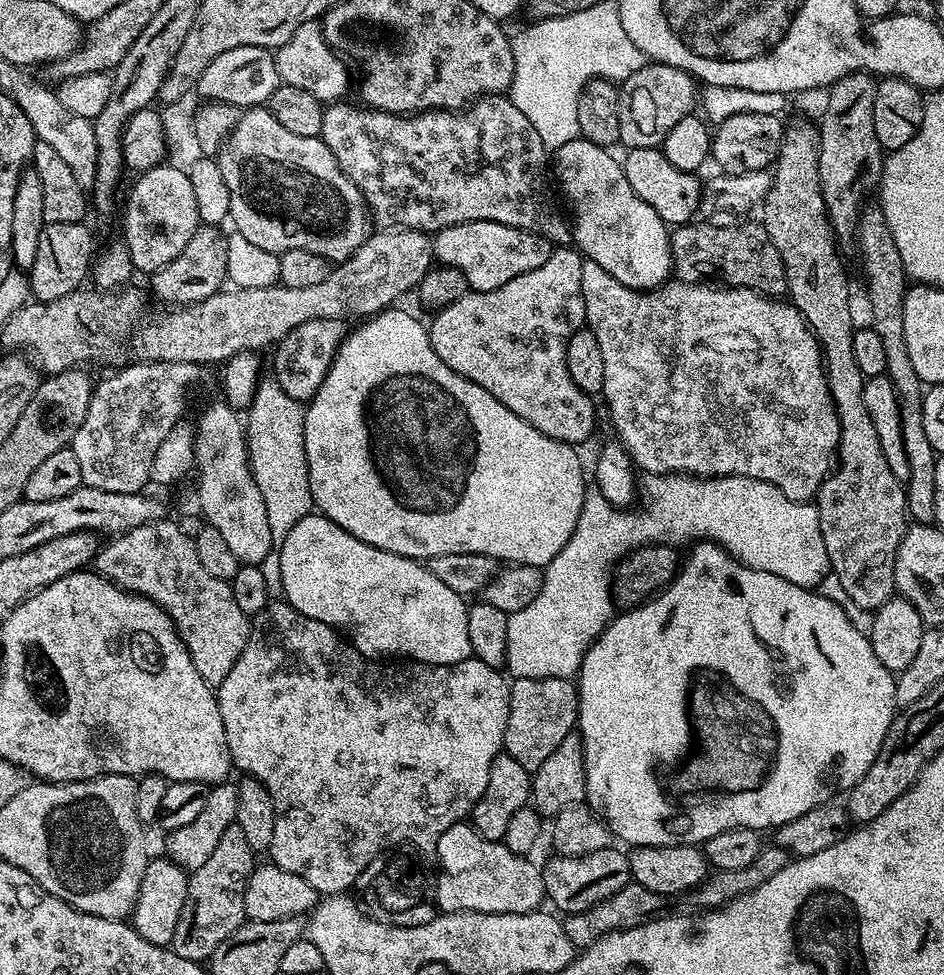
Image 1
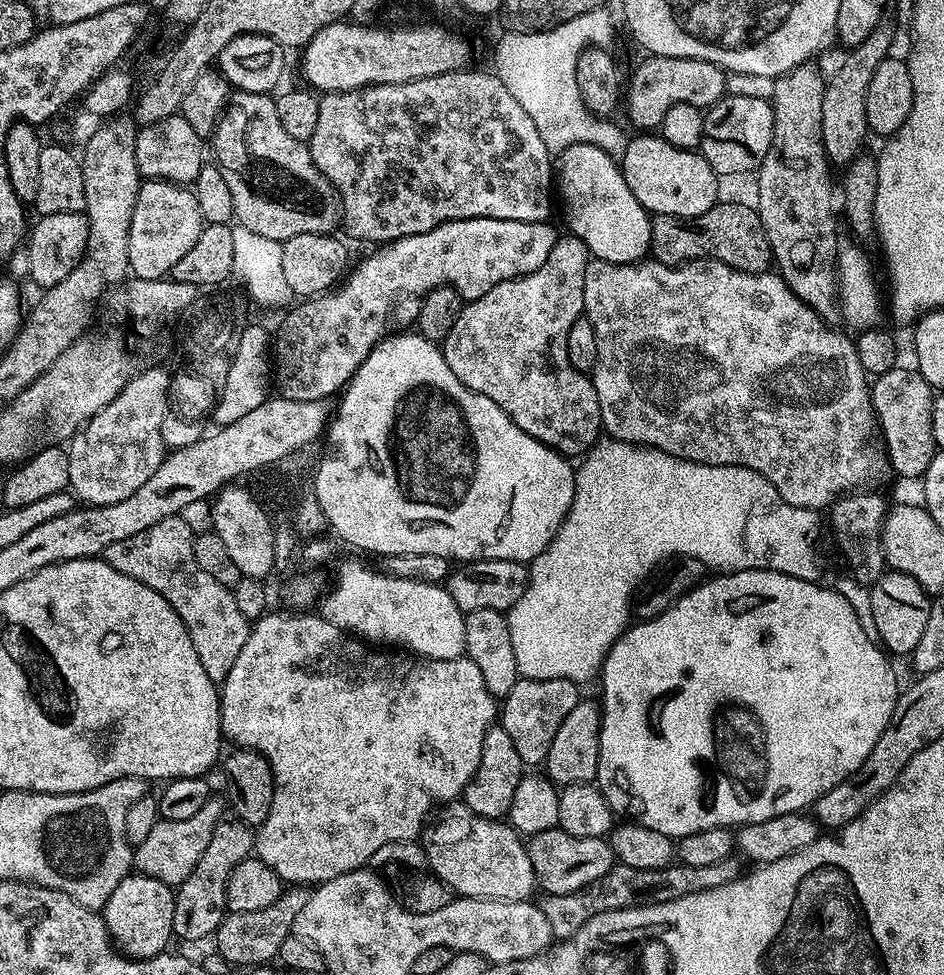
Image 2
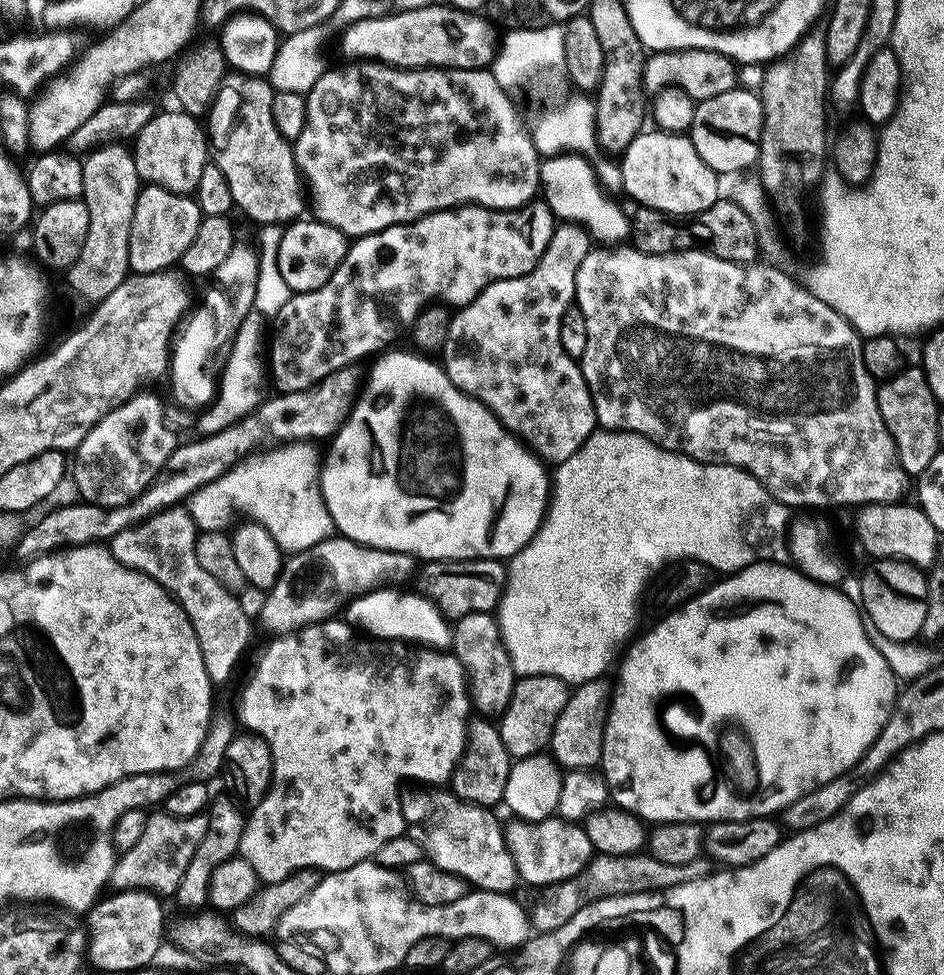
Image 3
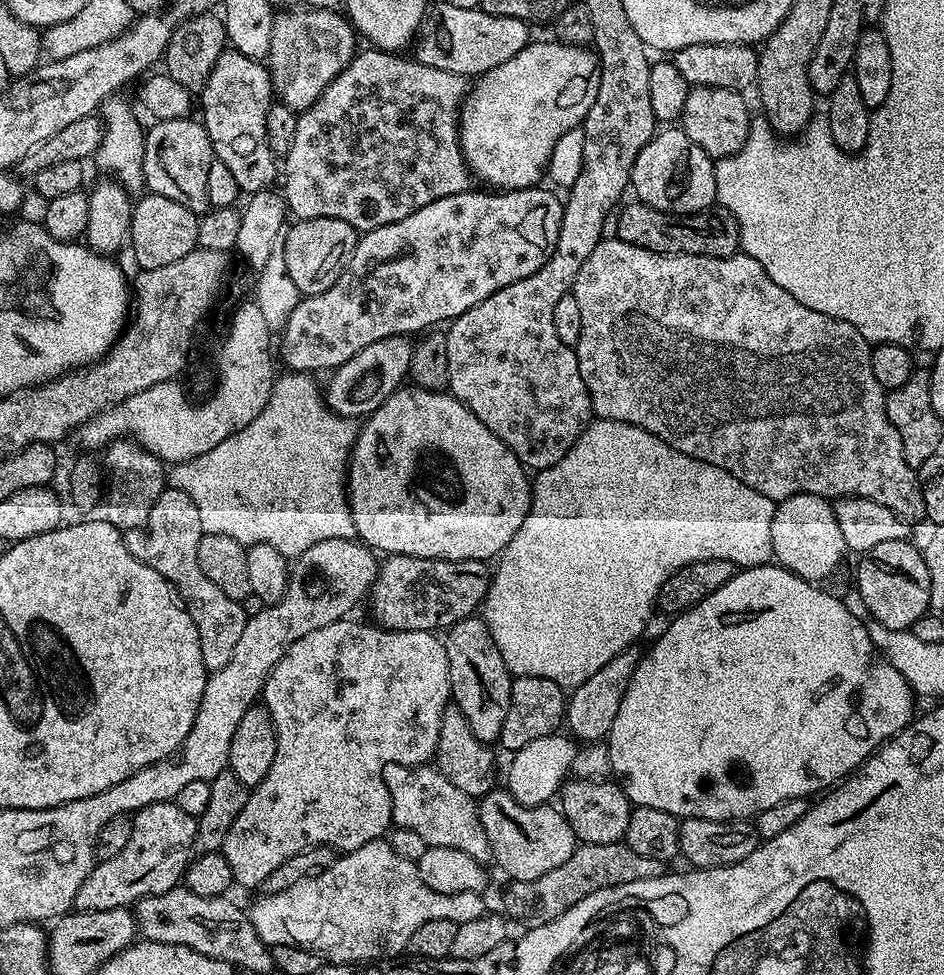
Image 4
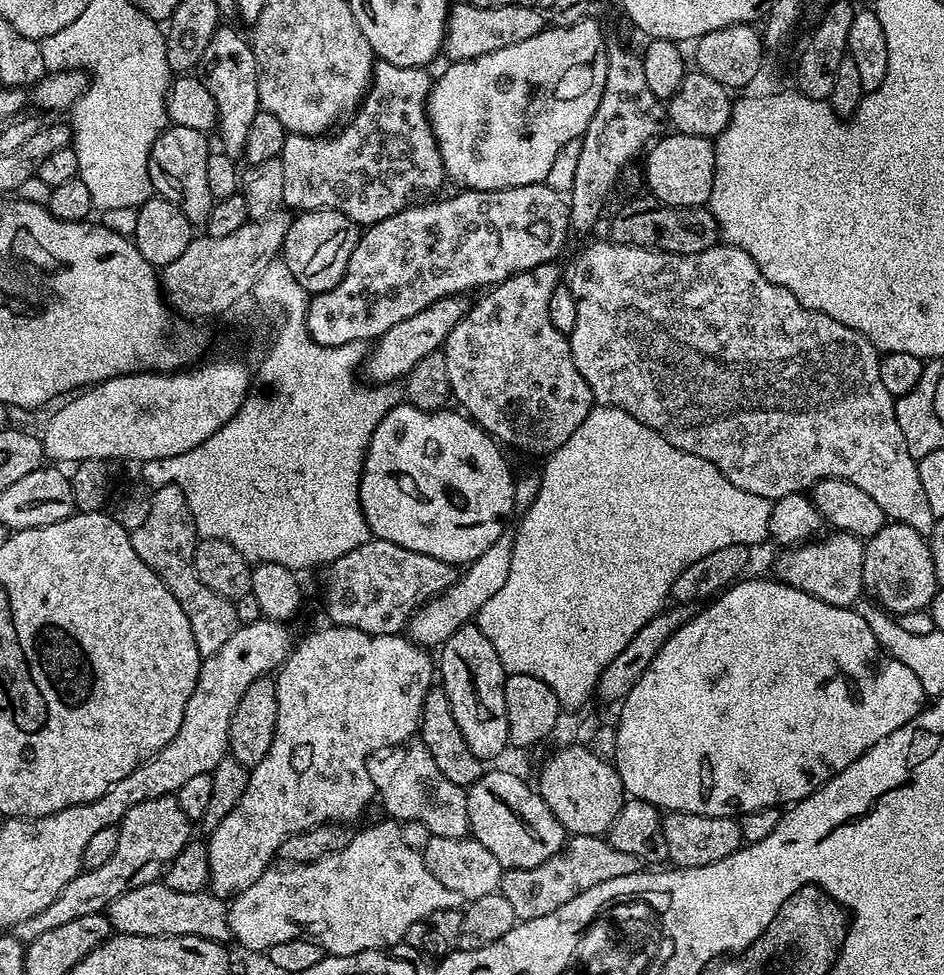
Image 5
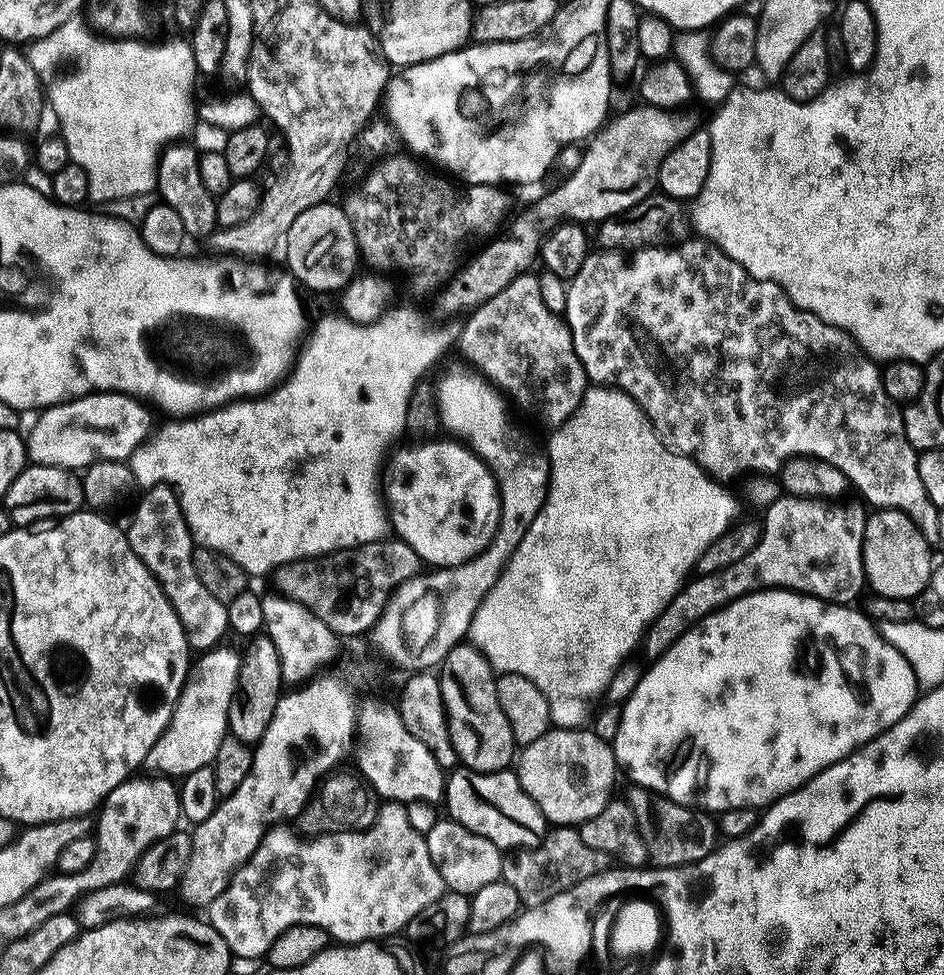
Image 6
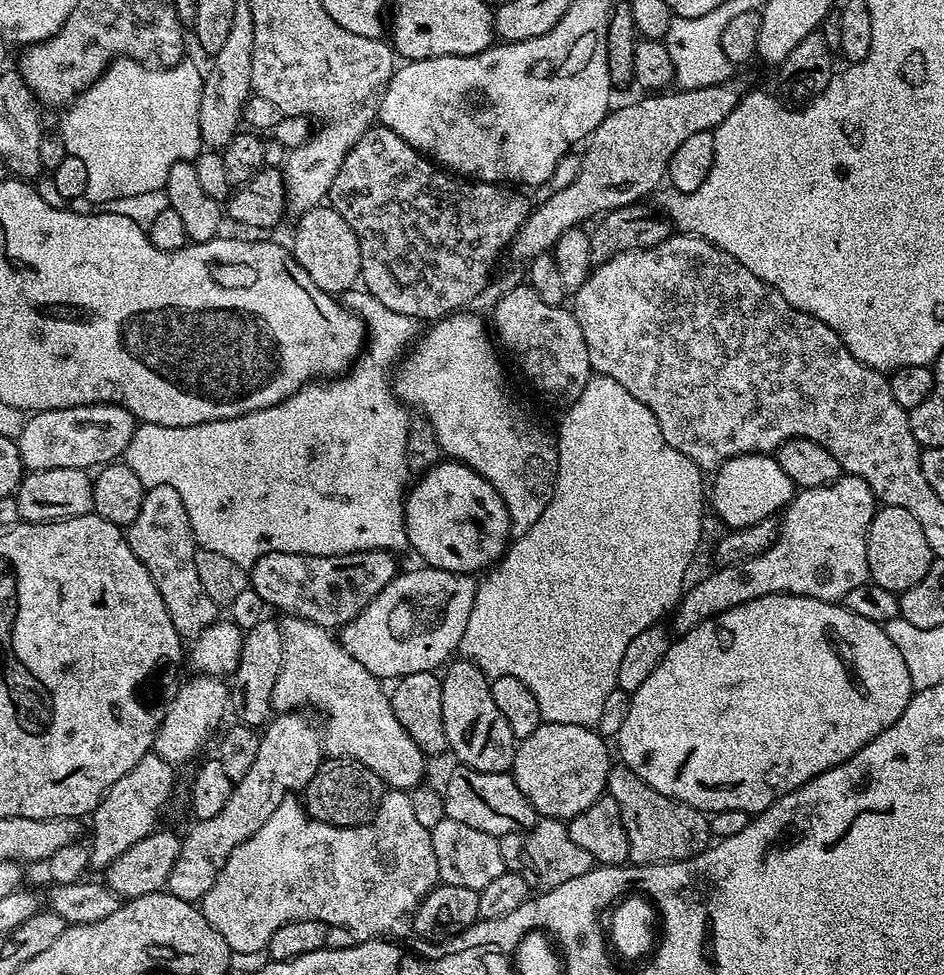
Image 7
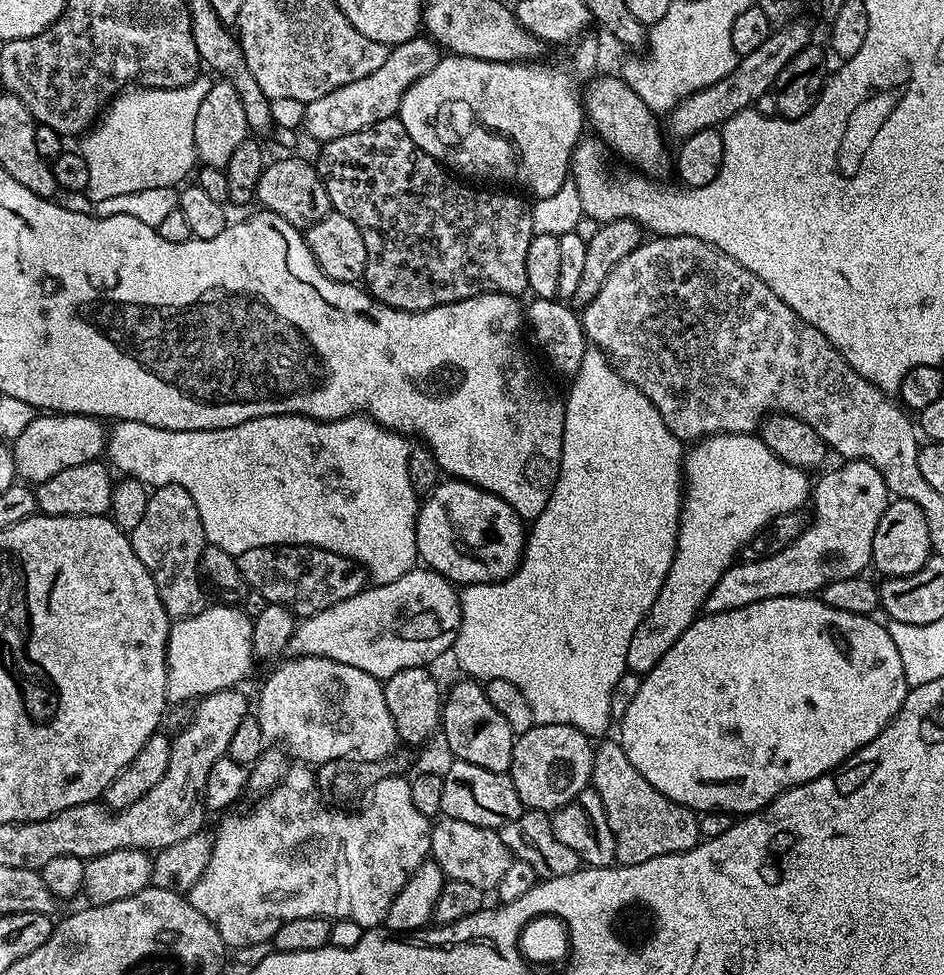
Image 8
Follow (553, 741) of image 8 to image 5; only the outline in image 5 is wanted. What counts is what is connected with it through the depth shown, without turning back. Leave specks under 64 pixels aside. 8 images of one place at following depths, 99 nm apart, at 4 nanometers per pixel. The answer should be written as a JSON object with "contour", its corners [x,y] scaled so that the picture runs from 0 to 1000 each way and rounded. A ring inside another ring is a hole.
{"contour":[[[609,761],[603,762],[603,767],[593,767],[575,786],[572,798],[568,801],[569,811],[583,828],[584,834],[591,839],[599,854],[608,857],[640,857],[644,848],[650,843],[655,831],[661,826],[663,813],[661,803],[653,792],[651,783],[639,779],[626,766]]]}

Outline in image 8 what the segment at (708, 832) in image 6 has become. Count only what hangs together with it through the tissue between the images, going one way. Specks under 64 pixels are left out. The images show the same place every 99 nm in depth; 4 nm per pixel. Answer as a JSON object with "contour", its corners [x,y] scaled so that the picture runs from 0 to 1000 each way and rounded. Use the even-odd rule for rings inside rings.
{"contour":[[[651,758],[632,762],[627,773],[627,809],[638,818],[642,843],[650,855],[653,886],[679,886],[715,874],[726,874],[742,865],[742,842],[732,829],[693,810],[676,790],[672,790],[661,767]]]}

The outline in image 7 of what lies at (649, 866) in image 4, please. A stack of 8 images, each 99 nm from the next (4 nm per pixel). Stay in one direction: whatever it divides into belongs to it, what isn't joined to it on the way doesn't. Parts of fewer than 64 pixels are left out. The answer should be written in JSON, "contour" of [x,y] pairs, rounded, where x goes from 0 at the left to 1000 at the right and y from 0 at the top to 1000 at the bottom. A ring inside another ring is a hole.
{"contour":[[[572,839],[558,853],[536,855],[529,863],[535,891],[548,894],[564,913],[595,909],[604,901],[617,901],[629,888],[627,877],[605,863],[601,844],[595,841]]]}

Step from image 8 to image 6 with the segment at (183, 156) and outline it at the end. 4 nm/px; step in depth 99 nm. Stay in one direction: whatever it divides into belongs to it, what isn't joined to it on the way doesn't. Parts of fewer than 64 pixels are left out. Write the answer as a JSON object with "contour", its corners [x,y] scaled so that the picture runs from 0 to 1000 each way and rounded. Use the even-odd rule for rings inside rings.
{"contour":[[[78,15],[70,23],[66,23],[66,27],[61,27],[61,31],[57,31],[51,37],[33,42],[29,46],[28,56],[32,68],[36,68],[36,76],[40,76],[43,86],[47,87],[50,110],[53,115],[55,111],[60,125],[64,126],[61,138],[70,146],[70,154],[74,154],[75,167],[87,170],[87,174],[91,174],[95,187],[94,206],[99,210],[105,211],[117,208],[118,205],[138,203],[140,200],[153,200],[165,193],[165,169],[169,166],[171,156],[179,148],[188,147],[192,142],[198,141],[195,138],[202,133],[203,126],[206,128],[209,126],[210,115],[206,110],[206,103],[203,107],[203,89],[208,86],[210,75],[203,46],[198,40],[191,41],[188,45],[156,45],[156,40],[153,39],[115,39],[109,35],[103,35],[92,19],[90,22],[85,19],[84,15]]]}

